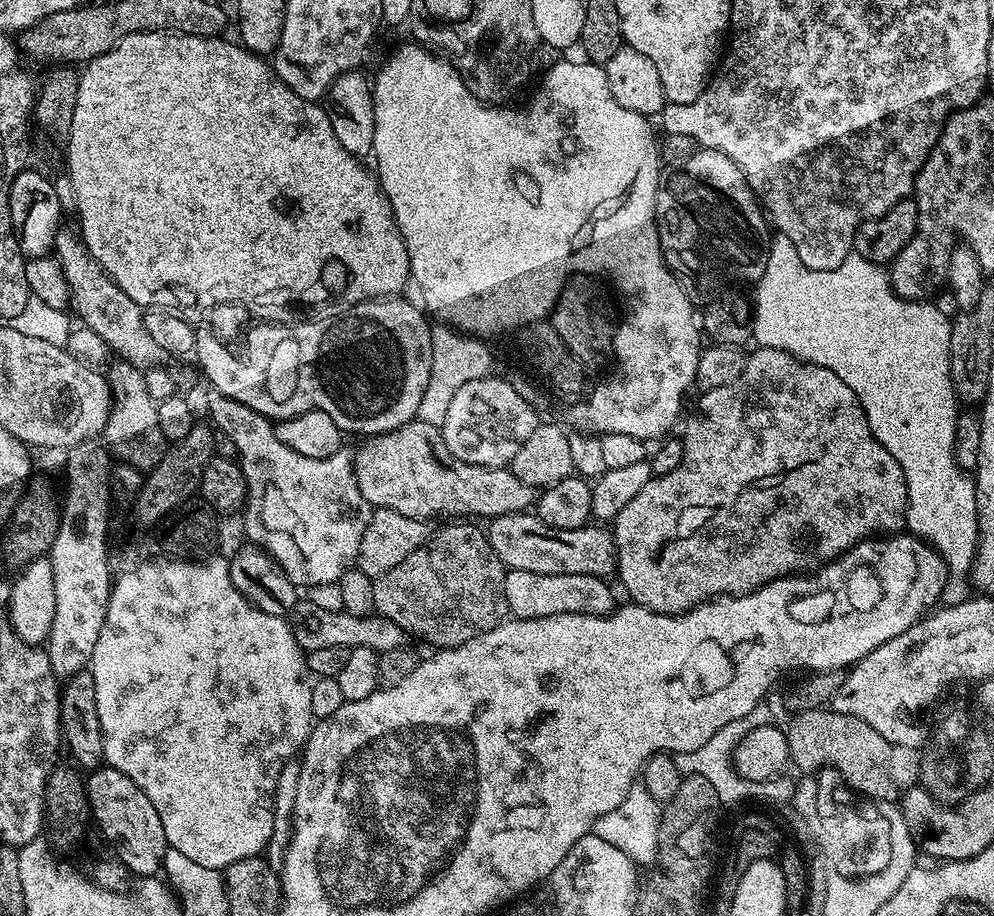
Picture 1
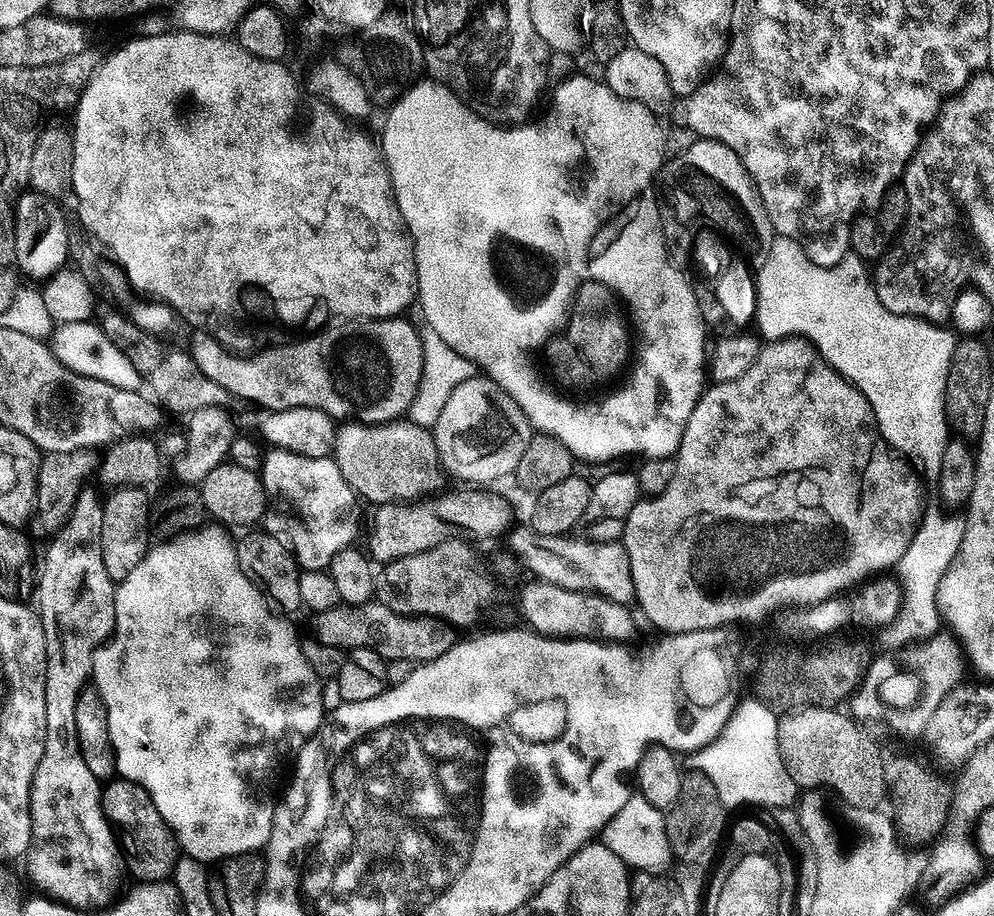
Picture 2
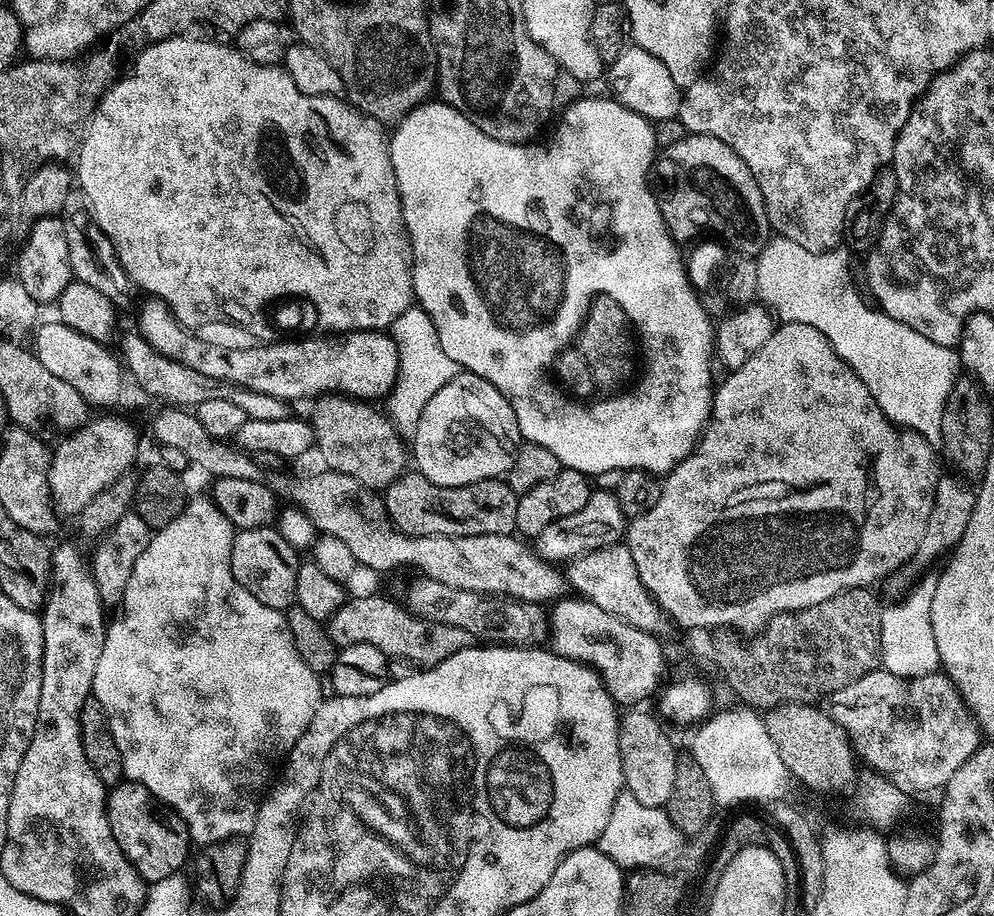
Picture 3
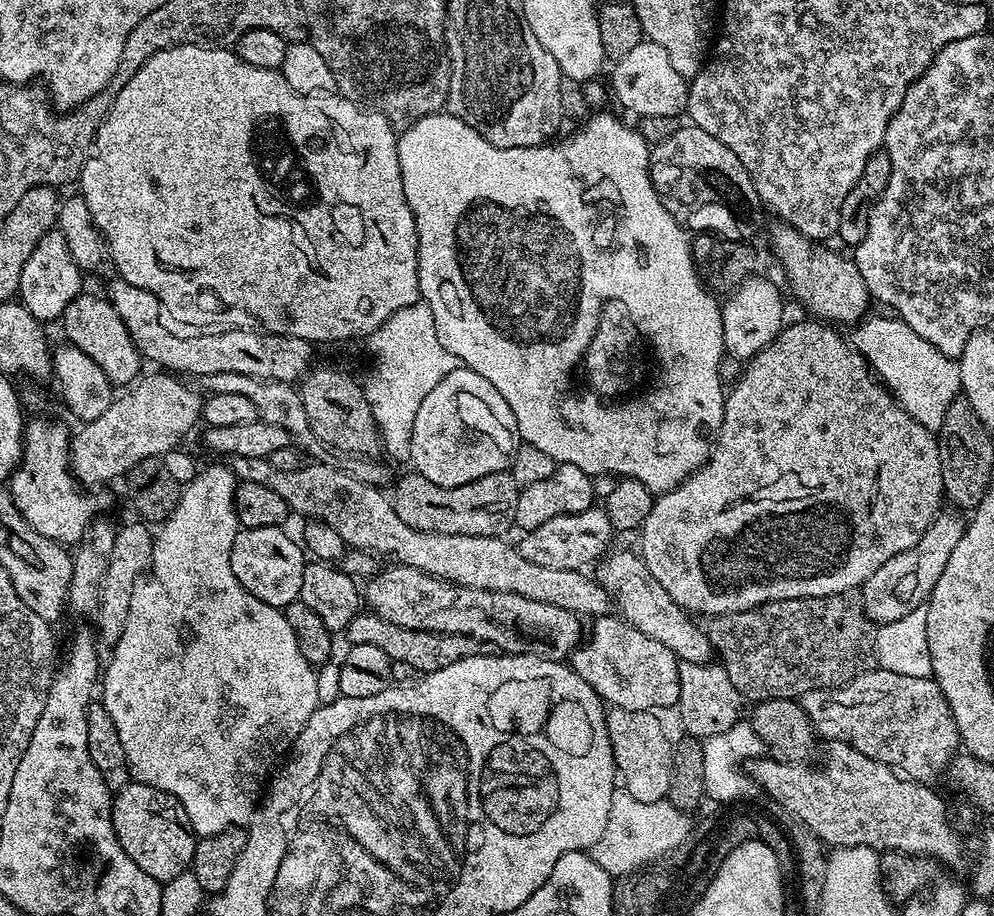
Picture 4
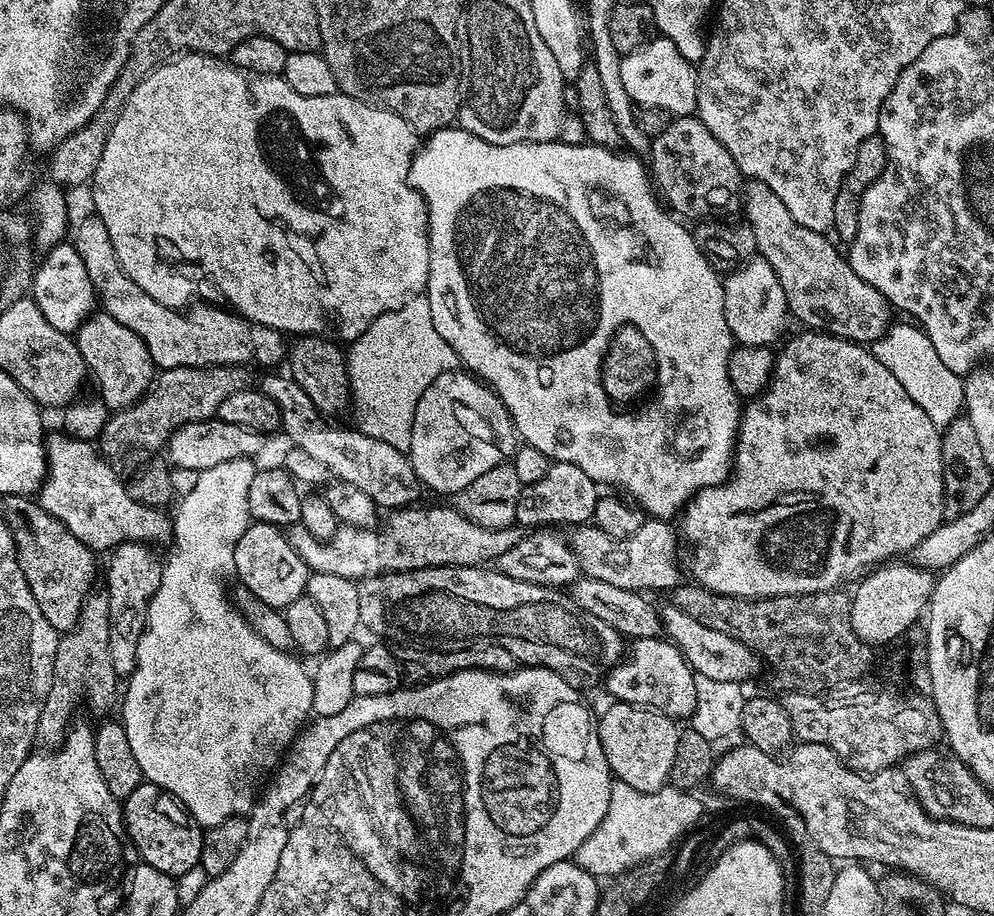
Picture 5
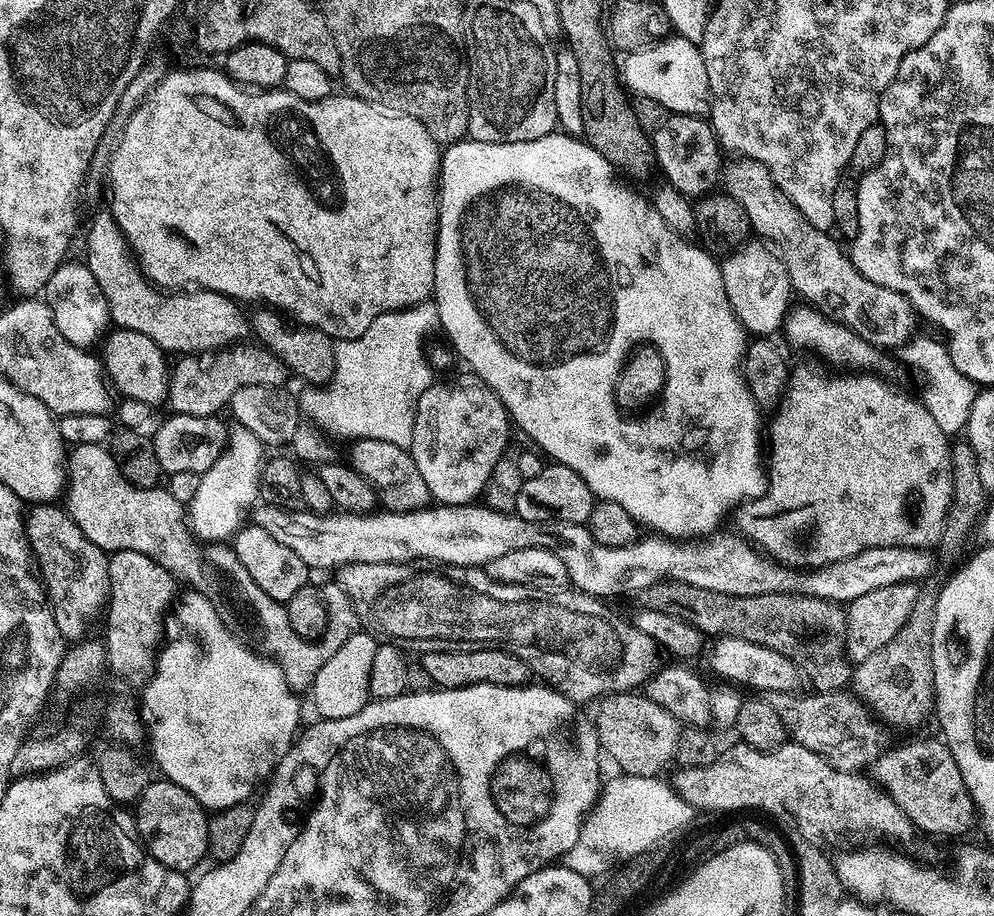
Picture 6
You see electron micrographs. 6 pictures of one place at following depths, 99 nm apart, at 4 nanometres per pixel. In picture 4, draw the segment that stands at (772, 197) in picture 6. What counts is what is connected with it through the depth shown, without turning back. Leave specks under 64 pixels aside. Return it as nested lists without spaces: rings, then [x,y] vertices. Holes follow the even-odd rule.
[[[776,222],[772,228],[772,252],[777,256],[783,279],[788,279],[796,300],[821,322],[832,326],[856,326],[869,315],[870,293],[862,274],[851,259],[843,260],[823,243],[806,238],[788,224]]]

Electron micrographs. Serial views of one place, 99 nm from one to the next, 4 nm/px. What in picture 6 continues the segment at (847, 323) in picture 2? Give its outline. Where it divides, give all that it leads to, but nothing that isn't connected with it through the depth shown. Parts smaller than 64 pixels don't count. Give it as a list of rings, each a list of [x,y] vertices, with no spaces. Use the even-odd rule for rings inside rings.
[[[920,336],[908,341],[903,348],[899,349],[898,356],[901,356],[912,368],[917,368],[924,375],[924,380],[928,383],[922,399],[926,410],[930,410],[934,422],[938,422],[941,428],[950,438],[955,437],[955,432],[963,433],[967,426],[967,419],[970,418],[971,406],[978,393],[978,386],[966,374],[954,366],[954,362],[948,353],[947,343],[935,340],[932,336]]]

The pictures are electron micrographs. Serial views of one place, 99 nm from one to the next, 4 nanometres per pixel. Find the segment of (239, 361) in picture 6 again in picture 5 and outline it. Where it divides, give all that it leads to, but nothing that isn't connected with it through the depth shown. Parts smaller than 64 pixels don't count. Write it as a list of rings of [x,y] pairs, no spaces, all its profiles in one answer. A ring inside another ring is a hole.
[[[217,366],[214,368],[166,368],[157,375],[153,385],[137,404],[113,411],[98,439],[98,448],[105,457],[120,456],[127,448],[160,450],[172,433],[190,422],[211,420],[215,417],[222,398],[230,398],[250,380],[243,367]]]

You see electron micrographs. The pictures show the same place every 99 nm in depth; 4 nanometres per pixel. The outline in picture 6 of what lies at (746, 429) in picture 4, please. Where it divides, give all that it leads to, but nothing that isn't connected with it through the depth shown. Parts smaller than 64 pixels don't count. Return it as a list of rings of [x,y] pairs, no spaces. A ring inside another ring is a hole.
[[[800,368],[791,373],[787,383],[787,392],[775,409],[776,417],[772,420],[772,429],[767,429],[766,440],[772,443],[772,449],[766,452],[766,475],[768,488],[758,498],[740,505],[735,513],[735,527],[753,544],[759,546],[773,559],[794,567],[798,570],[820,567],[832,561],[848,558],[867,548],[882,546],[906,546],[907,548],[931,549],[939,545],[940,530],[944,515],[952,501],[952,467],[950,454],[952,444],[950,437],[934,422],[930,410],[926,410],[923,399],[907,396],[894,388],[883,384],[874,374],[832,374],[829,380],[824,380],[820,372],[812,368]]]

